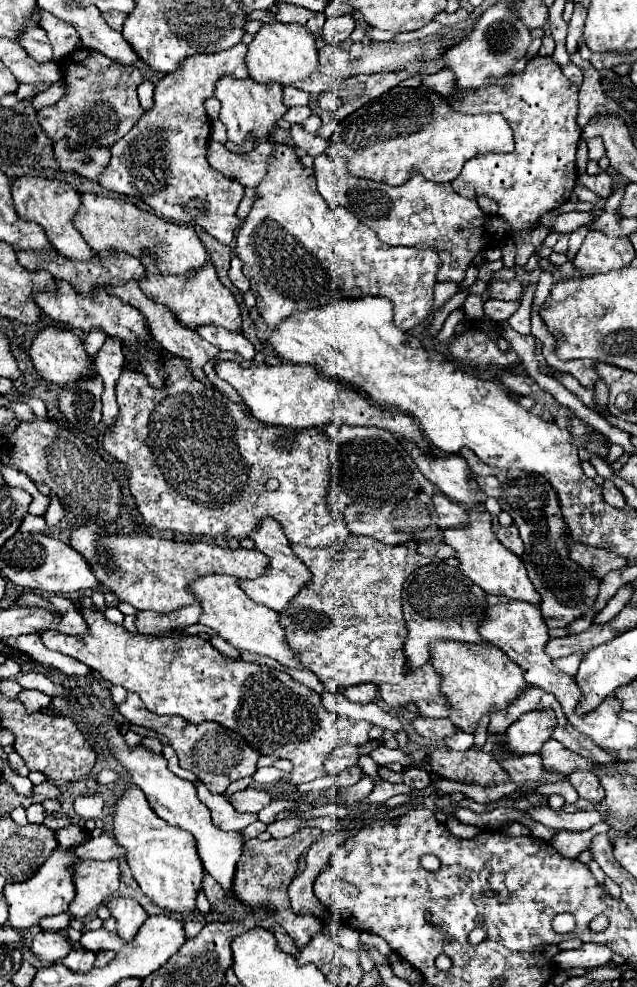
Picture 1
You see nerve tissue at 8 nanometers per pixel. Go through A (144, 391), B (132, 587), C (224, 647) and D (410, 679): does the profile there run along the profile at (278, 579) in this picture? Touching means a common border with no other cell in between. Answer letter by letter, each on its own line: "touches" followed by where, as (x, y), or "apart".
A: touches (278, 522)
B: touches (267, 570)
C: apart
D: touches (303, 586)

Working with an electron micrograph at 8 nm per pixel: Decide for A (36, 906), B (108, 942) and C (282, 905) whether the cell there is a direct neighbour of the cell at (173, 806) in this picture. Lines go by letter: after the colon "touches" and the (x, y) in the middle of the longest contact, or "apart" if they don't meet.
A: apart
B: apart
C: touches (234, 879)

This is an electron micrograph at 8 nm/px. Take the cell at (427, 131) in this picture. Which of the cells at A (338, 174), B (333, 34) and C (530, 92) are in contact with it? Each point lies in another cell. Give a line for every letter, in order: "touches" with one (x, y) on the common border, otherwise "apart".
A: touches (403, 182)
B: apart
C: touches (488, 151)

